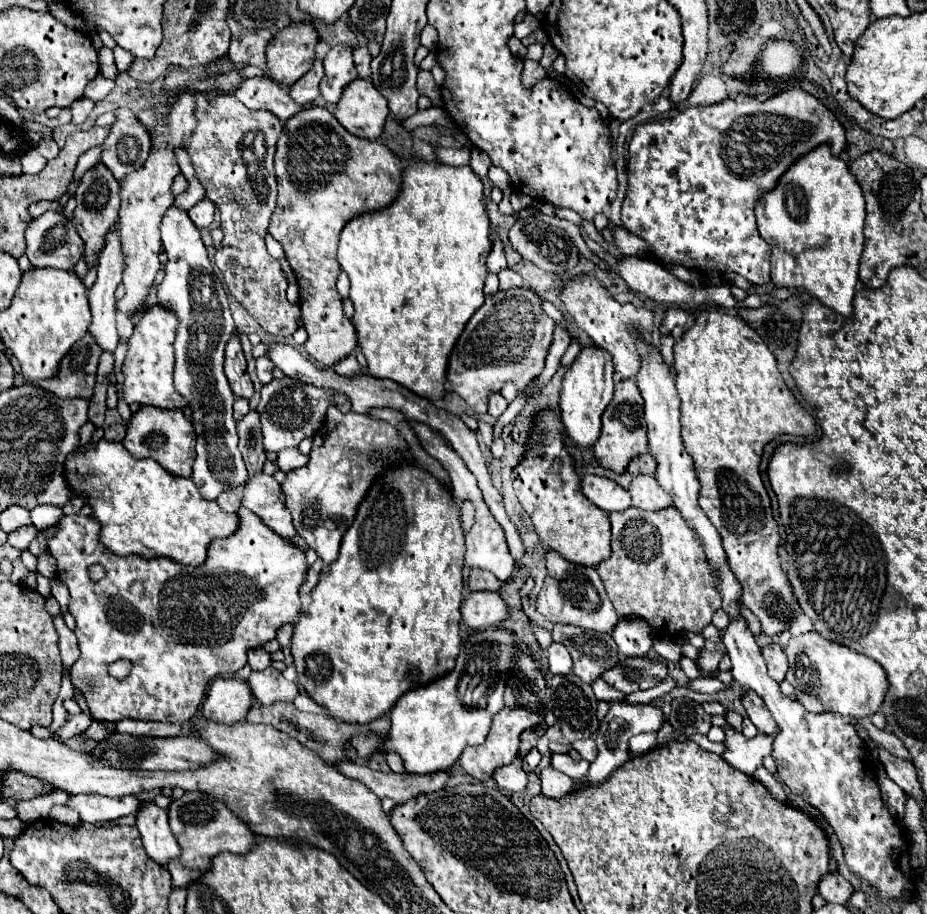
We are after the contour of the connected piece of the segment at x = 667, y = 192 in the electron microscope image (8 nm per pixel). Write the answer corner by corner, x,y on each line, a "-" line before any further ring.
790,88
790,90
782,90
774,96
770,96
768,100
760,102
756,96
748,96
748,94
738,94
736,98
726,98
722,102
710,104
710,106
690,106
684,108
682,112
678,112
676,118
662,118
656,122
648,122
642,124
634,130
632,140
628,144
628,190
626,190
626,198
622,202
622,222
624,228
632,234
636,234
638,238
642,238
648,246
650,246
650,254
654,256
654,260
658,260
662,266
686,266
690,270
702,270
702,272
716,272
716,274
724,274
724,272
734,272
744,276
748,282
752,284
768,284
770,282
770,244
760,236
758,228
756,228
756,216
754,216
754,202
764,194
770,192
780,176
786,172
786,168
790,168
790,164
794,164
798,158
802,158
804,154
808,154
810,150
814,150
820,144
828,144
832,148
832,156
838,156
844,148
846,148
846,136
844,136
844,126
840,124
840,120
814,96
810,96
808,92
800,90
800,88

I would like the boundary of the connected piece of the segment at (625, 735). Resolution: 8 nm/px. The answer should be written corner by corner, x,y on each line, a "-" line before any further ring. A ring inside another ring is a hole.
610,700
608,704
610,704
610,710
606,712
604,720
600,722
600,730
596,734
598,756
590,764
590,772
584,778
574,780
574,790
602,784
616,768
620,768
626,760
630,760
628,740
632,736
642,734
642,732
658,732
662,728
662,724
664,724
664,712
658,706
652,706
652,704
628,704
624,700

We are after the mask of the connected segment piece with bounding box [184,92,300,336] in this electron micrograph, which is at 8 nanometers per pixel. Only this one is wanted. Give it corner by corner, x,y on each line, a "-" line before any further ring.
194,92
194,116
196,116
196,128
188,142
184,144
184,150
190,154
190,160
194,164
196,176
206,188
206,196
218,206
220,218
222,218
222,248
216,252
214,262
222,270
224,280
228,284
228,290
232,296
246,306
246,310
258,320
258,324
272,336
292,336
298,328
300,308
298,304
290,302
286,298
286,276
282,272
282,266
276,258
272,258
266,250
264,236
268,234
270,216
276,208
276,176
274,176
274,154
276,154
276,140
282,132
282,122
266,110
250,110
240,100
228,94
220,94
216,98
206,98
204,92

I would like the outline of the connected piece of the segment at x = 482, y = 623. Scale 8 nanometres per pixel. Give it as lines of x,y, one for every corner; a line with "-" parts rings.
478,590
470,592
462,606
464,624
474,630
486,630
508,620
508,608
498,592

